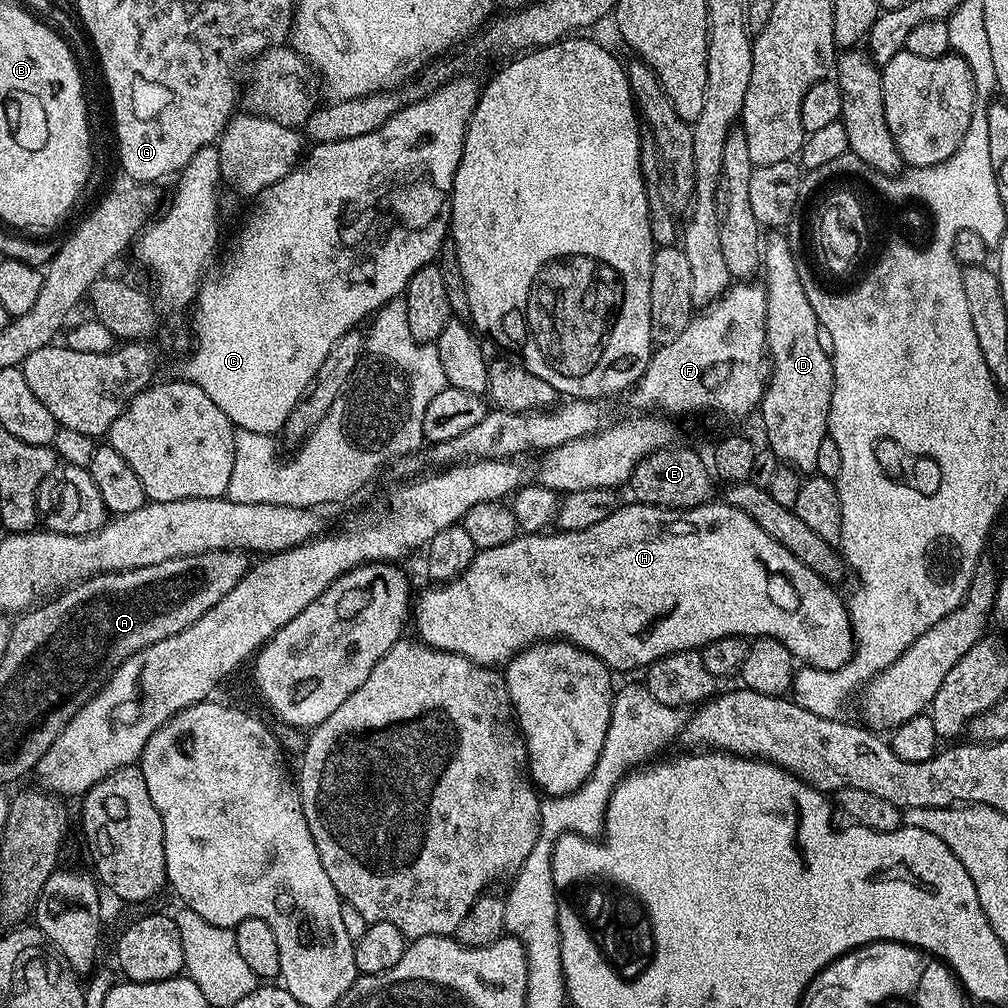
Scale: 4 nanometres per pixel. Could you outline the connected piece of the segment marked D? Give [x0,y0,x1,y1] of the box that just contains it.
[758,234,834,474]

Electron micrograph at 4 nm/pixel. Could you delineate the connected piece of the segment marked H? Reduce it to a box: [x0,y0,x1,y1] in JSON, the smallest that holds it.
[414,502,856,674]

